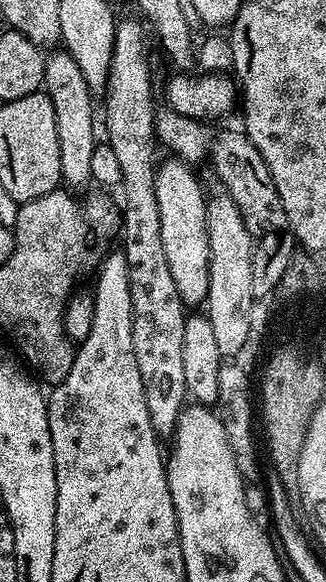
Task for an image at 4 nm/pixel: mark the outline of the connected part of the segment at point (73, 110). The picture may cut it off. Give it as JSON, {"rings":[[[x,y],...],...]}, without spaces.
{"rings":[[[64,51],[52,53],[50,52],[45,58],[43,91],[51,99],[51,107],[55,107],[55,131],[59,135],[61,180],[70,190],[78,191],[77,189],[93,181],[91,155],[99,144],[99,133],[97,137],[96,131],[93,130],[95,95],[87,87],[87,79],[83,79],[79,63],[75,63],[75,59],[71,59],[69,53]]]}

